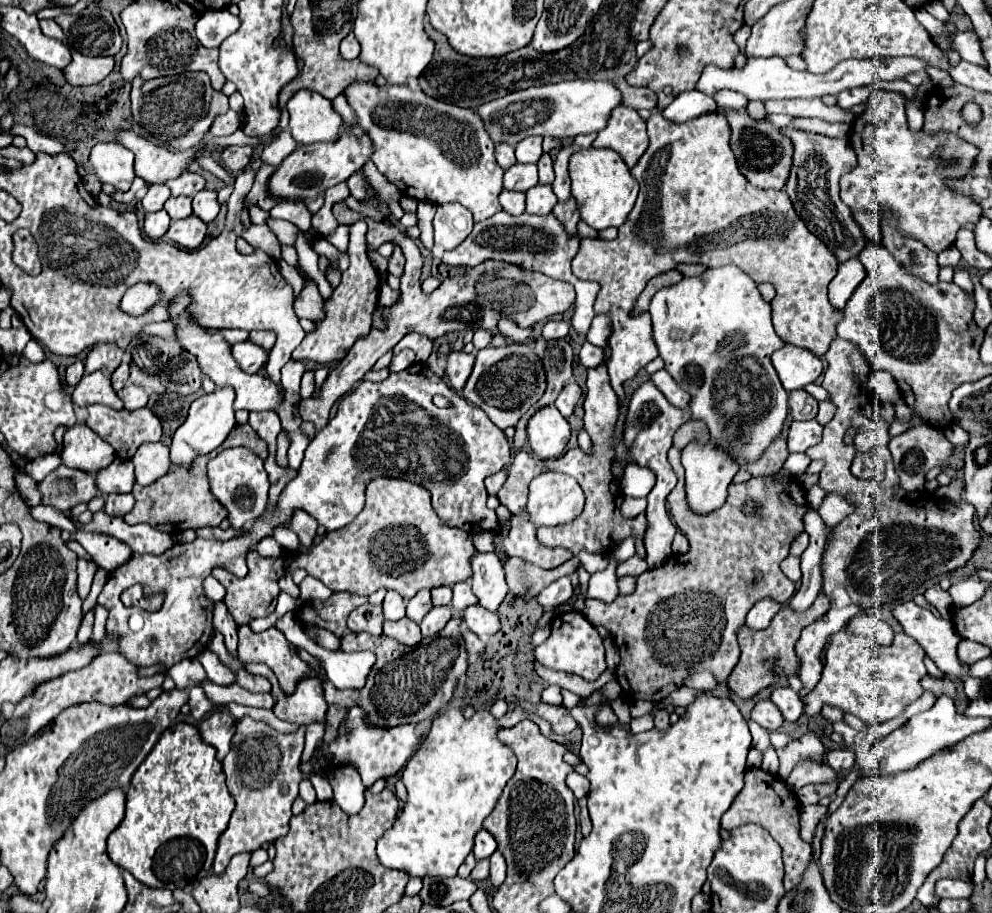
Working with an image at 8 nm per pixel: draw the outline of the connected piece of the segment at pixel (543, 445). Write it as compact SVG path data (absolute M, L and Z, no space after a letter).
M555 405L537 409L527 423L527 443L539 459L559 457L569 437L571 437L569 423L555 409Z

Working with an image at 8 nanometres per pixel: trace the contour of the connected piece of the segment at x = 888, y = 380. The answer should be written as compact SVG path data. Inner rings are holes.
M873 371L869 377L869 389L881 399L881 401L891 401L897 397L897 385L893 381L893 377L889 377L889 373L885 371Z

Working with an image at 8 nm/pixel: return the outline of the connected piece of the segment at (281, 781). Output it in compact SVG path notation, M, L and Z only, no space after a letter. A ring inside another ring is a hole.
M243 717L237 723L231 751L223 759L227 787L237 805L231 815L229 827L219 837L219 847L213 859L213 875L221 875L233 855L251 853L265 841L275 841L289 831L291 805L299 795L297 787L303 779L299 769L303 737L305 727L299 727L297 733L281 735L269 725L253 721L251 717Z

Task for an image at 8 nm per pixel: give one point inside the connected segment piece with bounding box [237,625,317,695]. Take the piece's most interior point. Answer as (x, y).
(270, 647)

